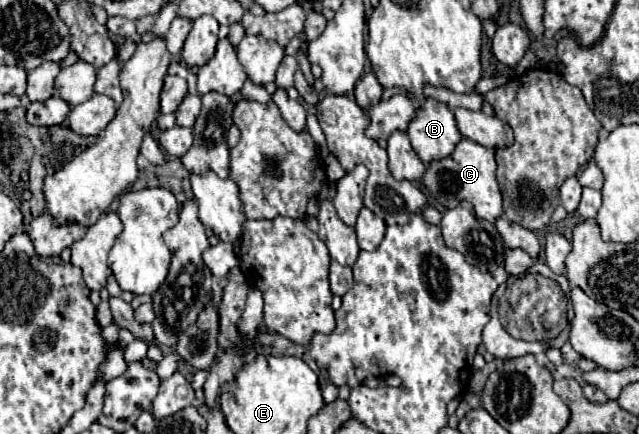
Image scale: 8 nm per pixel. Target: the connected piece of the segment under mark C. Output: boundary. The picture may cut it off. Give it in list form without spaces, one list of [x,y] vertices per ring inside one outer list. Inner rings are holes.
[[[461,139],[455,145],[455,151],[451,155],[431,161],[427,165],[421,185],[423,185],[425,193],[433,201],[443,205],[445,209],[457,207],[459,201],[469,201],[473,205],[477,217],[493,223],[497,217],[503,215],[503,197],[501,197],[501,189],[495,179],[495,169],[497,169],[497,165],[495,165],[495,151],[493,149],[487,149],[471,139]]]

